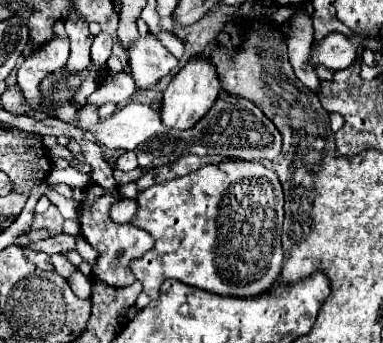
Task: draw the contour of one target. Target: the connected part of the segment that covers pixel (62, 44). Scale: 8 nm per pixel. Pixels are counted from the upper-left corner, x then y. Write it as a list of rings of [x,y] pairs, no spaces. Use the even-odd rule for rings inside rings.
[[[57,35],[51,41],[47,41],[47,45],[33,49],[25,57],[25,63],[17,71],[17,85],[23,89],[23,95],[33,109],[41,107],[39,83],[49,73],[61,69],[67,63],[67,57],[69,57],[69,39]]]

